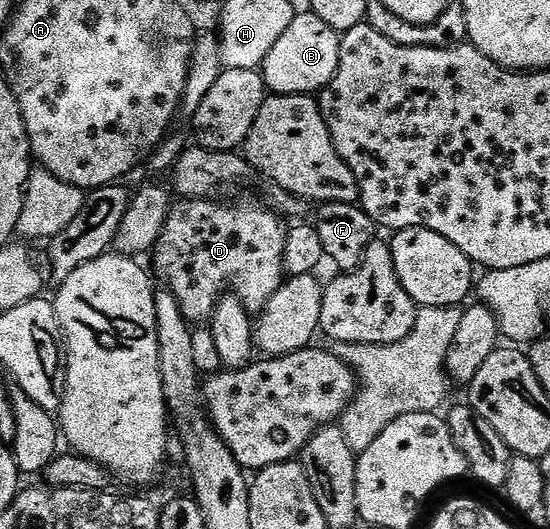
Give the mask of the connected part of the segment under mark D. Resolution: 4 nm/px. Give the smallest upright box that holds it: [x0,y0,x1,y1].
[152,198,288,322]

